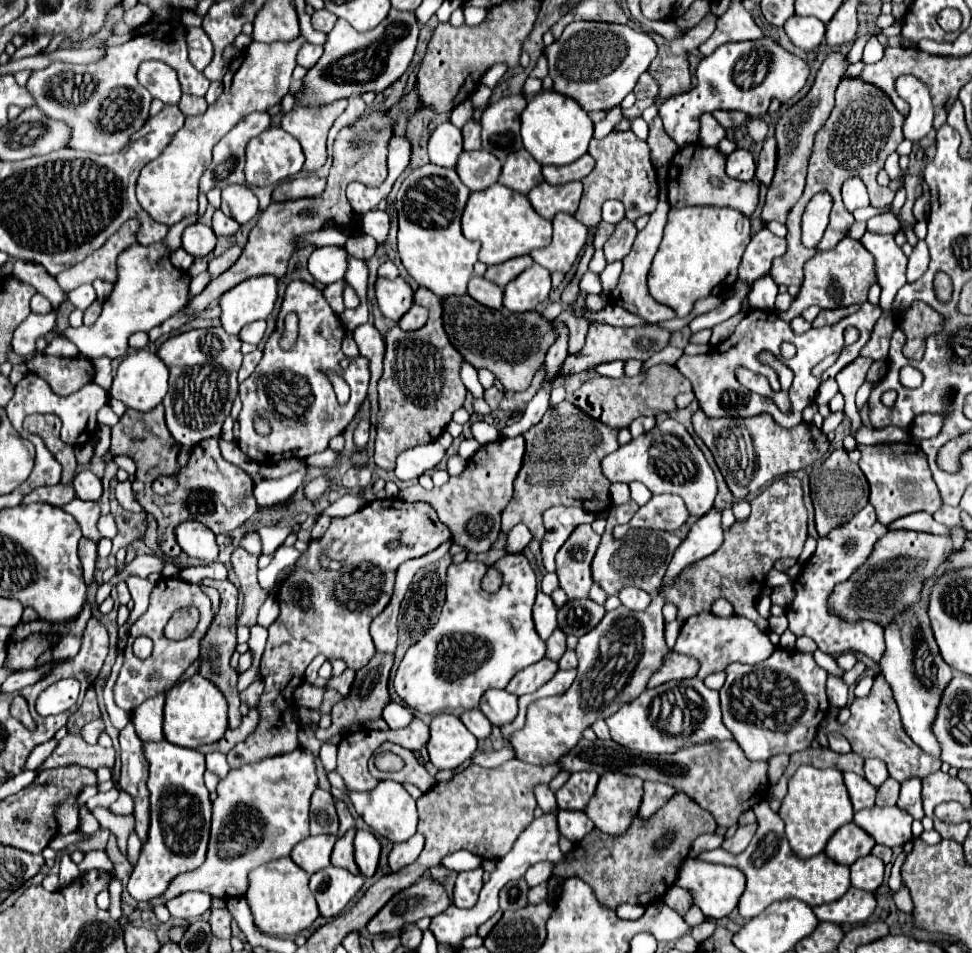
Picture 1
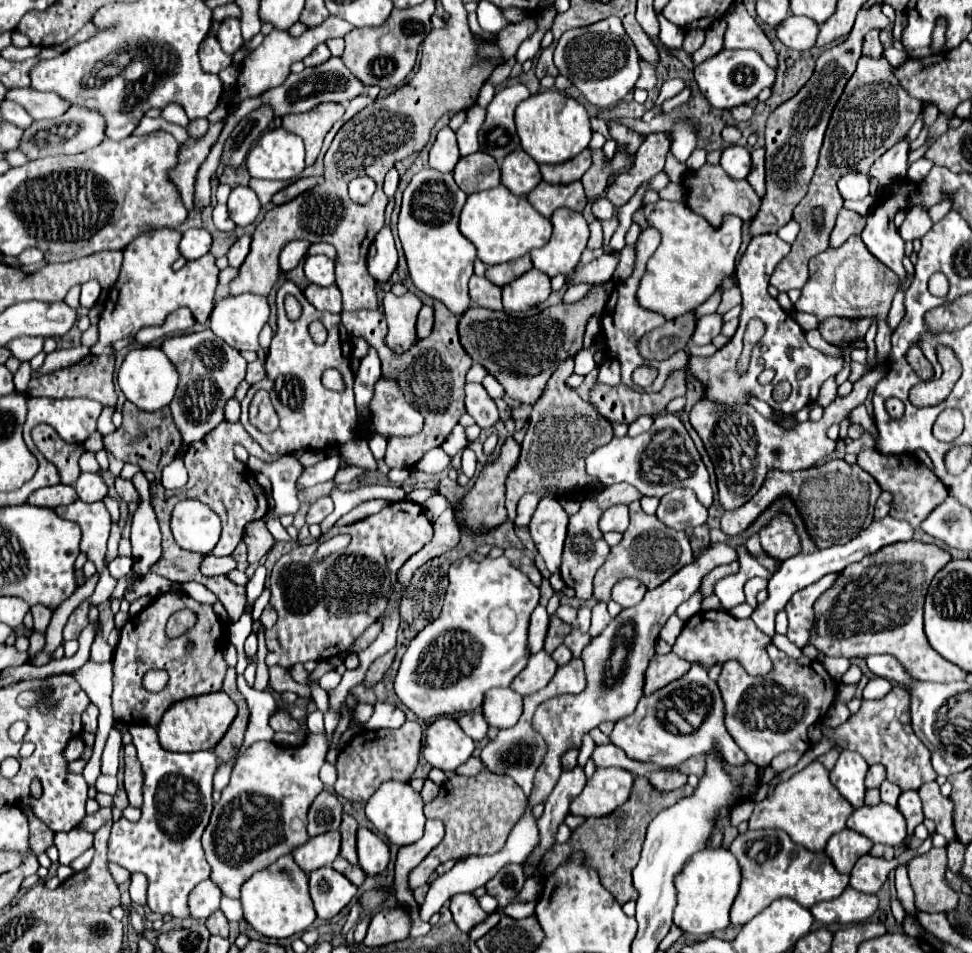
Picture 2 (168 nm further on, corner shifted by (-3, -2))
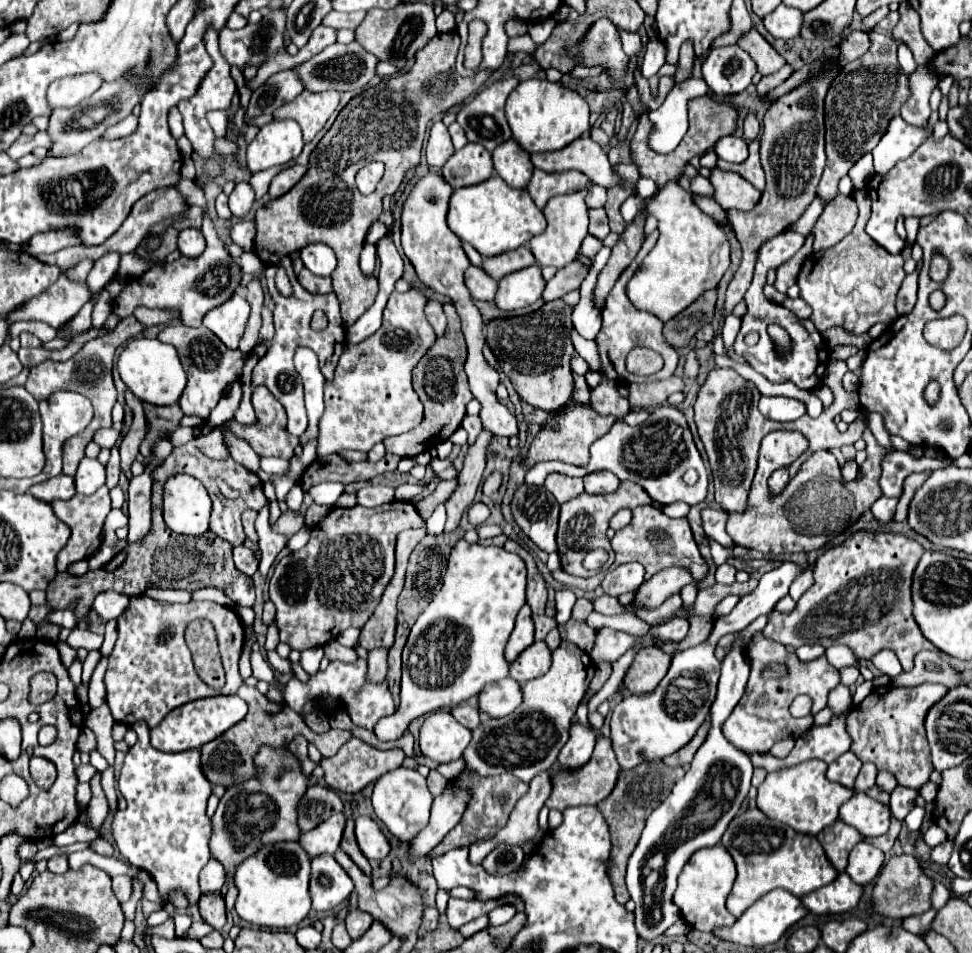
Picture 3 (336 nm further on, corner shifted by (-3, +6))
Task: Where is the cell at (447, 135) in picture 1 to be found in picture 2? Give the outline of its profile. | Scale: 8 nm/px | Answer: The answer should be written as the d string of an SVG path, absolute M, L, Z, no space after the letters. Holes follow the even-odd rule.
M444 126L436 134L436 140L430 148L430 168L440 172L452 172L458 160L460 160L460 152L458 152L456 134L448 126Z

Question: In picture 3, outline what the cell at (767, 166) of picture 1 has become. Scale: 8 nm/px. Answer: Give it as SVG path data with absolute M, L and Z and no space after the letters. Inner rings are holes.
M758 138L750 142L750 156L746 158L746 162L742 162L742 164L728 164L724 160L718 160L718 168L730 170L730 172L738 172L744 180L754 184L760 192L764 190L764 170L762 170L760 154L758 154Z

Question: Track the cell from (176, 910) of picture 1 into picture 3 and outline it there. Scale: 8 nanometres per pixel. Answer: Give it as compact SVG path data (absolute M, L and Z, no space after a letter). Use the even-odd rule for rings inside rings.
M210 860L200 872L200 890L206 892L220 892L224 886L224 868L220 862Z

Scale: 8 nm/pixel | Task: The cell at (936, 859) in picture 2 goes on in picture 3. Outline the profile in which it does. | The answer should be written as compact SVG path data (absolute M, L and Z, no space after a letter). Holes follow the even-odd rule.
M908 854L892 856L882 868L878 882L874 886L874 910L892 918L906 918L906 916L922 914L930 908L932 890L934 890L934 880L922 872L914 856L908 856Z

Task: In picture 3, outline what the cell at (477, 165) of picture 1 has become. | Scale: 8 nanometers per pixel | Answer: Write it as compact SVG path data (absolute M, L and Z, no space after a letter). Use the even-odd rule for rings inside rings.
M466 144L442 166L442 174L454 188L478 184L494 174L492 154L482 144Z

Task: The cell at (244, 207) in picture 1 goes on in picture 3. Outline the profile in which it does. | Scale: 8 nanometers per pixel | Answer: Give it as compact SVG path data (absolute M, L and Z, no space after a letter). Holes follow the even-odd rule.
M248 182L236 184L234 192L230 194L230 202L228 204L230 204L232 216L244 218L250 212L252 204L254 204L254 190L252 190L252 186Z

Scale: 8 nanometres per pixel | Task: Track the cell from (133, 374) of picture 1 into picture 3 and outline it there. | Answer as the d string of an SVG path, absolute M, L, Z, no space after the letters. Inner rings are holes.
M134 338L126 344L118 360L118 372L122 382L132 390L142 402L156 406L174 404L186 388L186 372L180 364L176 350L170 344L160 342L158 338Z

